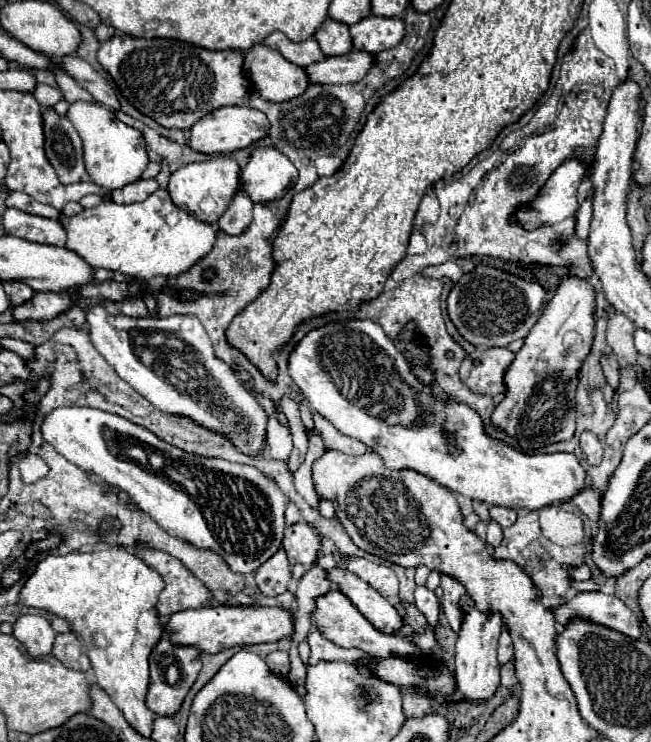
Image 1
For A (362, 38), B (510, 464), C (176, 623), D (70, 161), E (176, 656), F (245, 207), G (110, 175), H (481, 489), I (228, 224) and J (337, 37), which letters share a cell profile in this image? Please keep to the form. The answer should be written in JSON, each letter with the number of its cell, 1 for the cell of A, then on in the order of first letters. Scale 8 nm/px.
{"A":1,"B":2,"C":3,"D":4,"E":5,"F":6,"G":7,"H":2,"I":6,"J":8}

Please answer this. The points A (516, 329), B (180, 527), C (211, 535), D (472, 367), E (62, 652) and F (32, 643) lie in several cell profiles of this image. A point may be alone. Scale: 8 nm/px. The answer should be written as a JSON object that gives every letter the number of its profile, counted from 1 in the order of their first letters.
{"A":1,"B":2,"C":2,"D":3,"E":4,"F":5}

